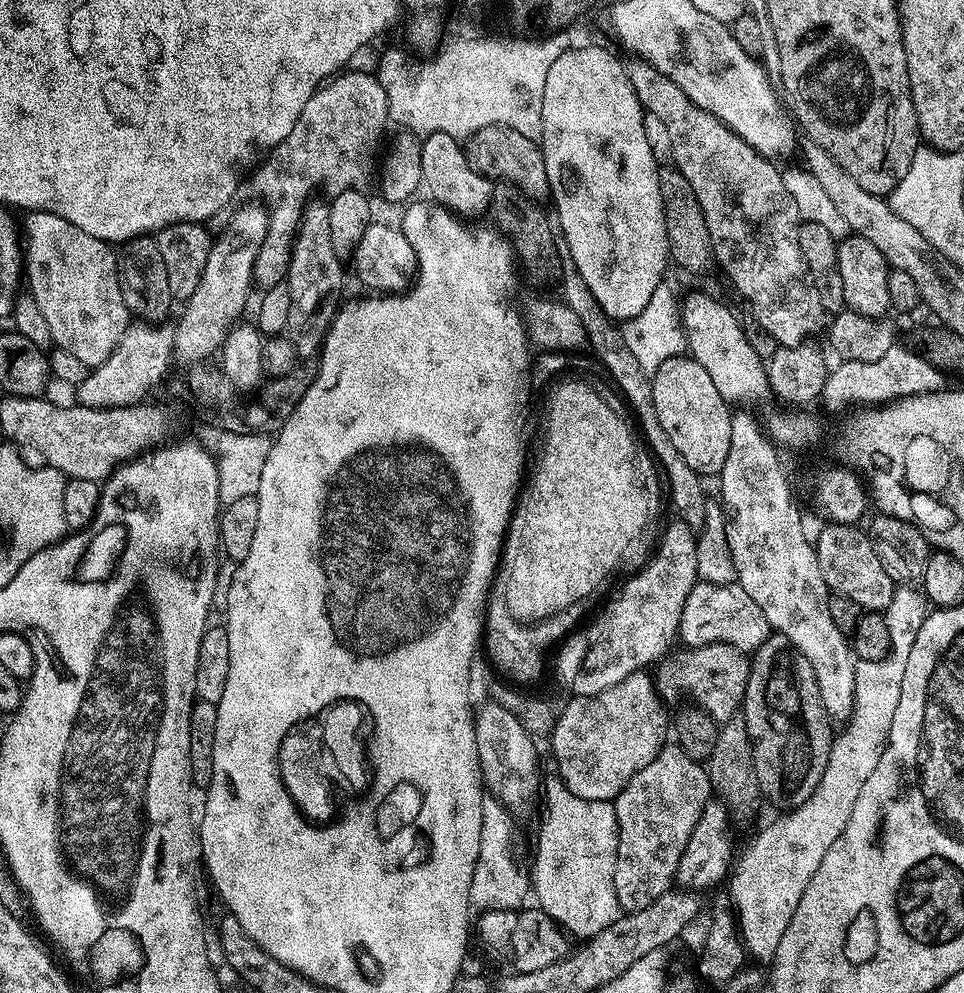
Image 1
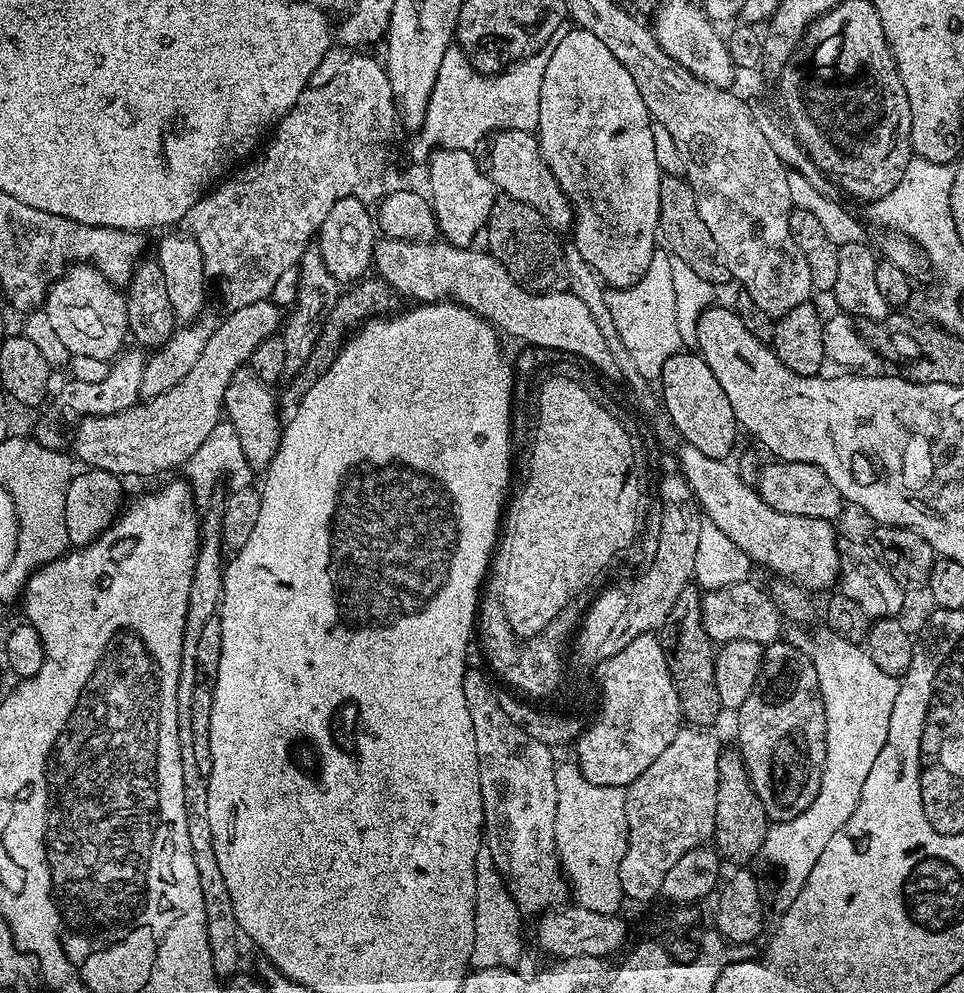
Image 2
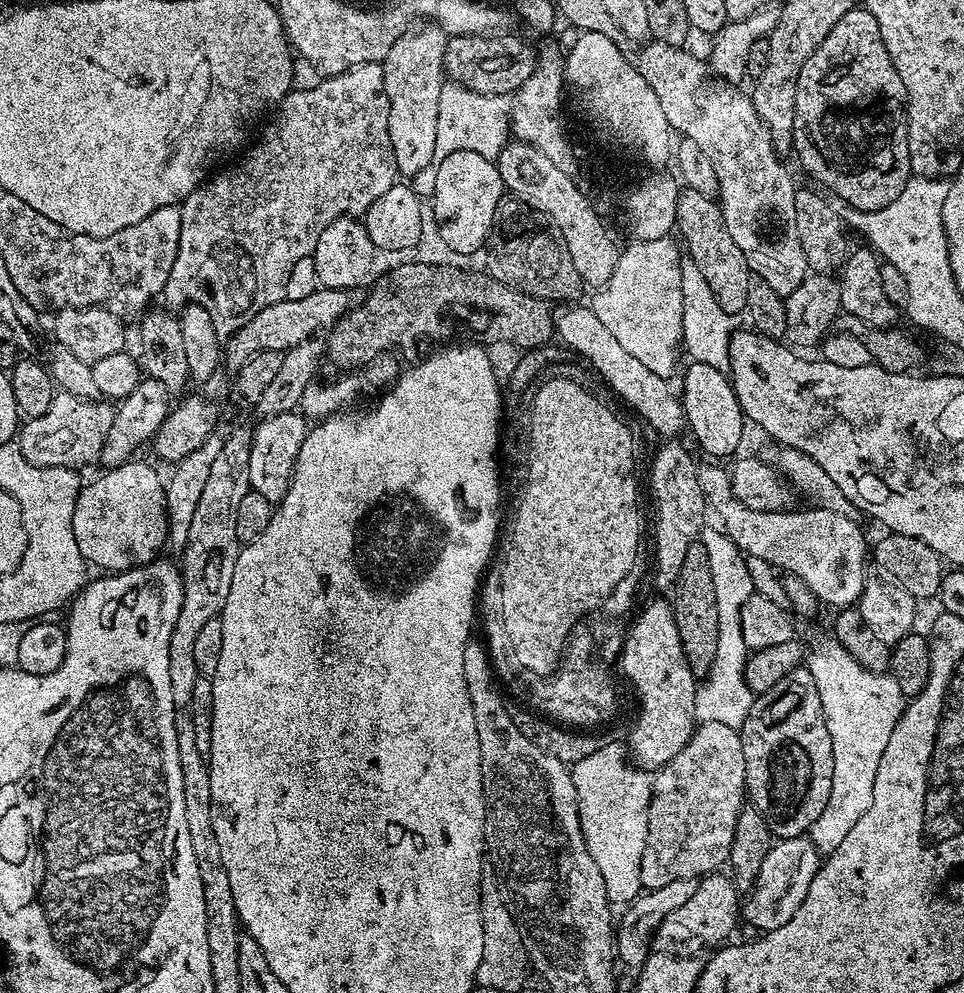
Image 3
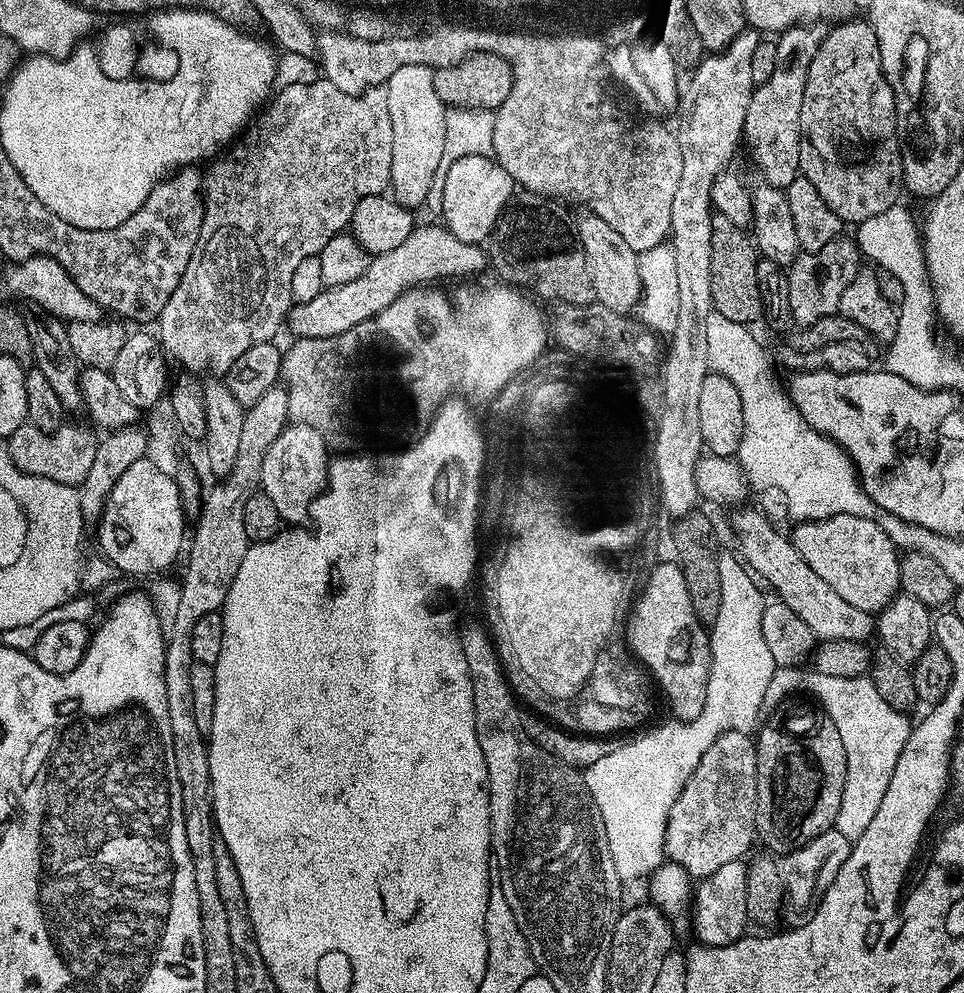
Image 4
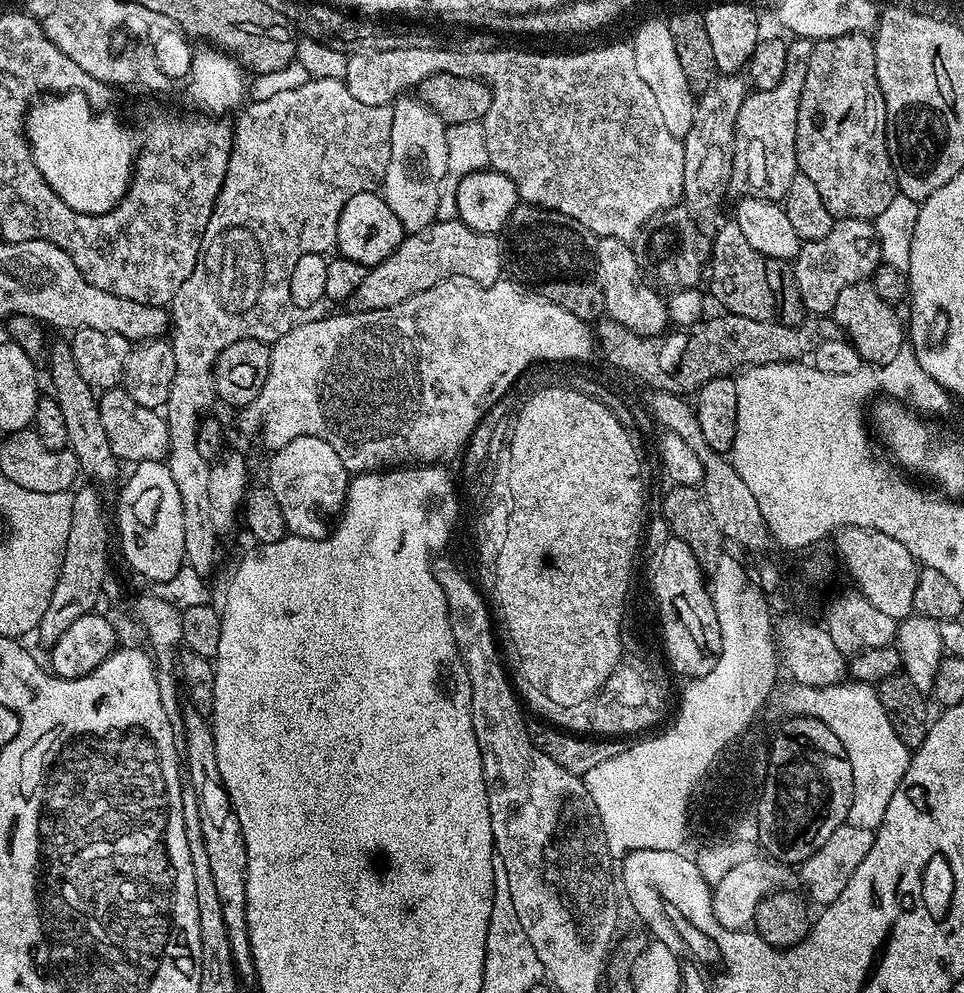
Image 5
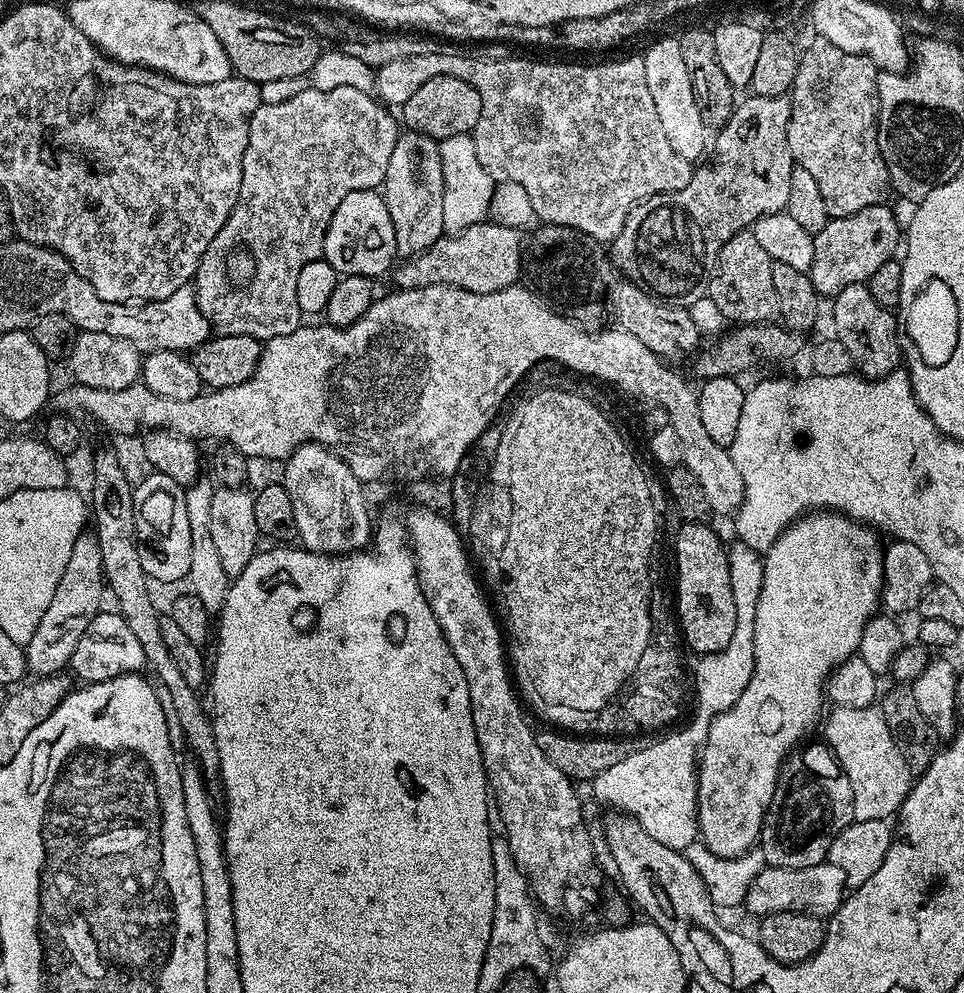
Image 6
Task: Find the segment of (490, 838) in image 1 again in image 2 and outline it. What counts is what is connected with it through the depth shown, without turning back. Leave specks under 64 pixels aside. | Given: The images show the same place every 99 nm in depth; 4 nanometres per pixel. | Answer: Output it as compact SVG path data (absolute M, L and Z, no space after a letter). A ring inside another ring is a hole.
M487 846L476 855L476 913L474 914L474 946L470 961L477 968L516 968L524 952L524 940L520 937L522 913L516 909L504 879L494 866Z

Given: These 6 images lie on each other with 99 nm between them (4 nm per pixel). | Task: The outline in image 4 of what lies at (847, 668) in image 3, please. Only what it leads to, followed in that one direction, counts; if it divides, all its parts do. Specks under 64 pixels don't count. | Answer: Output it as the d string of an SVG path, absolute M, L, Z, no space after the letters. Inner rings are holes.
M777 666L774 670L774 678L770 678L766 686L766 694L762 697L762 709L771 714L781 707L780 704L791 692L799 688L805 688L813 696L815 703L822 709L824 715L834 722L838 730L838 738L842 738L842 750L846 750L846 782L842 794L842 804L838 810L838 816L834 825L835 831L841 832L847 840L859 841L862 830L870 826L870 822L876 820L878 806L882 806L883 795L886 794L886 786L890 784L890 777L894 774L894 766L898 765L898 754L908 746L908 739L914 727L913 721L908 721L908 716L903 711L894 709L875 690L875 684L867 675L854 678L834 678L834 674L822 674L815 670L799 672L796 666Z

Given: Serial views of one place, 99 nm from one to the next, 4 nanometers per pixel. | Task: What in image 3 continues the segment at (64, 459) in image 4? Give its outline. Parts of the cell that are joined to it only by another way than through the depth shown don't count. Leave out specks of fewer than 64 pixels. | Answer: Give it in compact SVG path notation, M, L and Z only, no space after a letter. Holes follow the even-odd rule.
M57 391L50 402L50 410L46 410L42 418L23 421L18 432L19 450L26 462L39 468L83 469L83 464L88 464L91 460L99 461L115 413L116 408L111 403L87 400L69 392Z

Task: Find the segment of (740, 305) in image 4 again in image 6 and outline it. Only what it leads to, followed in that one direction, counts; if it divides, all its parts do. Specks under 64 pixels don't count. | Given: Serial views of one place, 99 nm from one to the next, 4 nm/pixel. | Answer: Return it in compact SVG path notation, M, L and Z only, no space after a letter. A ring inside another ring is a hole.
M745 230L734 234L726 246L722 246L720 257L716 259L716 269L712 272L712 277L708 283L708 295L722 310L725 321L742 324L763 324L771 321L777 315L778 294L774 294L774 270L772 269L774 261L770 254L766 254L758 244L755 234L752 230Z

